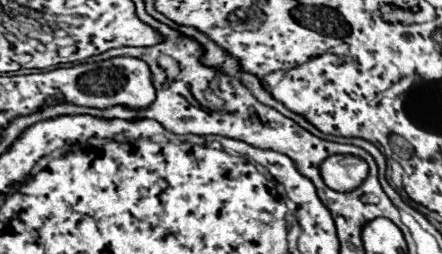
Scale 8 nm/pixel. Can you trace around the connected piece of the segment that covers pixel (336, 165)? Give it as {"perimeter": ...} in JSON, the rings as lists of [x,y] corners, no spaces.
{"perimeter":[[[330,155],[320,165],[320,173],[330,189],[352,191],[366,179],[368,163],[354,155]]]}

